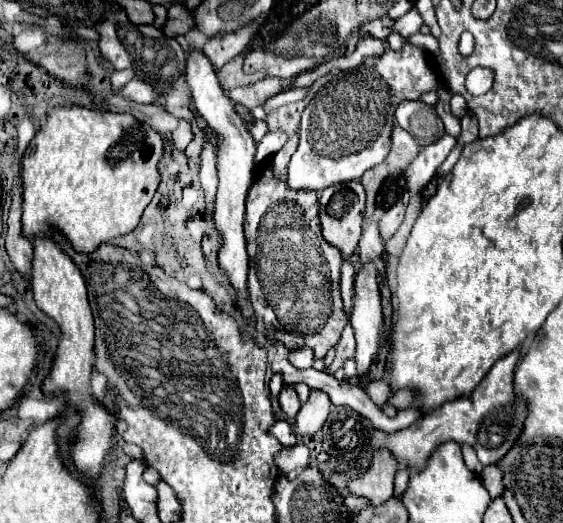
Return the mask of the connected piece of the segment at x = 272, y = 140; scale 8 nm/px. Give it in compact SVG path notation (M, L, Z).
M276 129L276 131L270 131L260 143L258 143L258 149L256 149L256 163L264 163L268 157L276 155L284 143L286 143L288 135L282 131L282 129Z

